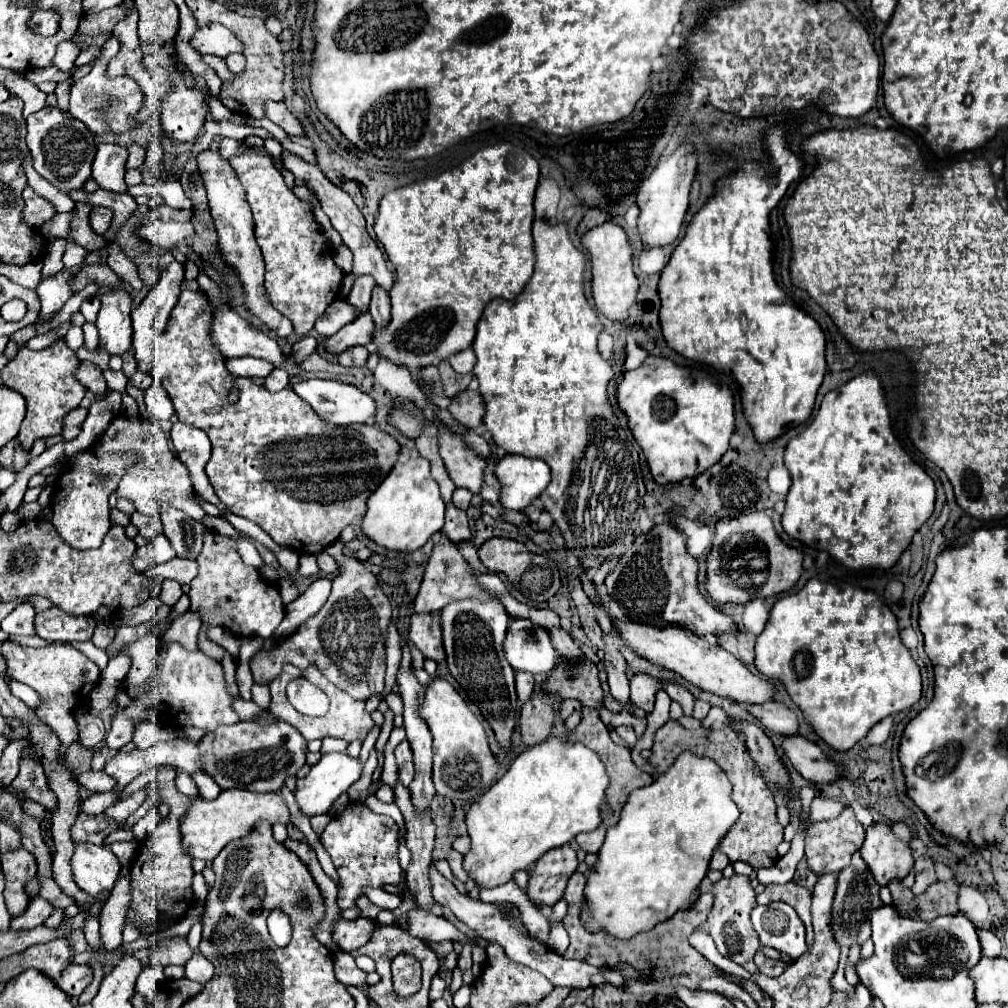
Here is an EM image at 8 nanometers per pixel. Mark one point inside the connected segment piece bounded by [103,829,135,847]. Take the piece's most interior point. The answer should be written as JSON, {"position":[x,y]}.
{"position":[121,834]}

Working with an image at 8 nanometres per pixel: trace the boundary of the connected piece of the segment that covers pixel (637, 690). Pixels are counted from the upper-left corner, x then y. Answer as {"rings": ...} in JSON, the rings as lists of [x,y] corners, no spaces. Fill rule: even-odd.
{"rings":[[[637,673],[631,679],[631,703],[641,707],[645,713],[653,711],[655,693],[661,689],[661,683],[645,673]]]}

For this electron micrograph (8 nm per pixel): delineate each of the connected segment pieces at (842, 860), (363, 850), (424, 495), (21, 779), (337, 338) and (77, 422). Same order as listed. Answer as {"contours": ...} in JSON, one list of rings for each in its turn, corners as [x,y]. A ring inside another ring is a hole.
{"contours":[[[[847,807],[837,819],[809,825],[809,829],[807,829],[807,841],[805,841],[805,857],[807,857],[807,863],[809,863],[809,867],[817,875],[823,875],[823,873],[839,873],[843,867],[849,865],[851,855],[861,847],[863,839],[865,839],[865,829],[855,819],[853,809]]],[[[349,803],[345,811],[331,819],[331,823],[321,833],[319,841],[329,853],[333,865],[337,867],[341,887],[339,887],[339,907],[349,909],[359,897],[363,897],[365,887],[385,887],[399,885],[403,871],[397,861],[397,839],[399,827],[391,817],[373,813],[363,803]]],[[[423,457],[397,463],[377,491],[369,497],[367,513],[363,519],[363,533],[377,545],[393,551],[415,551],[423,547],[431,535],[443,529],[445,501],[439,483],[431,475],[431,463]]],[[[31,757],[21,759],[19,775],[15,777],[15,781],[11,785],[27,791],[27,797],[45,805],[47,809],[51,809],[51,811],[55,809],[55,795],[47,787],[47,779],[45,779],[45,773],[43,773],[43,767],[39,765],[39,761],[33,761]]],[[[365,311],[353,323],[345,325],[341,331],[337,331],[333,337],[329,337],[325,347],[333,353],[341,353],[353,345],[369,345],[373,341],[373,333],[375,333],[373,317]]],[[[77,407],[77,411],[71,411],[67,417],[65,417],[65,427],[63,427],[63,437],[67,441],[75,439],[79,433],[81,433],[81,425],[87,417],[87,409],[83,407]]]]}

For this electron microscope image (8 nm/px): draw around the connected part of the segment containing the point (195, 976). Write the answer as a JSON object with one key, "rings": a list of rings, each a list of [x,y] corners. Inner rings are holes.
{"rings":[[[195,953],[185,965],[185,977],[197,983],[207,983],[213,977],[213,965],[201,953]]]}

